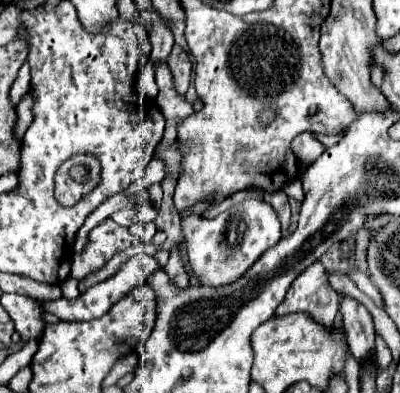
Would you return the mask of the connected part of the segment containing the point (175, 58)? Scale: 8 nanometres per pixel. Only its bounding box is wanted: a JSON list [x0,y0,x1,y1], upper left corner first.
[168,45,192,95]

